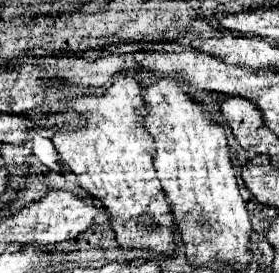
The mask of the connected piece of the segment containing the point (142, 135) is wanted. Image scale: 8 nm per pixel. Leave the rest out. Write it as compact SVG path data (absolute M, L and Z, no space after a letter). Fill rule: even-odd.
M119 73L105 95L75 95L67 99L67 105L83 119L83 125L73 131L57 131L51 141L63 163L79 177L77 183L111 213L119 245L173 253L173 215L169 215L171 209L153 167L153 139L143 131L141 85L131 73Z

